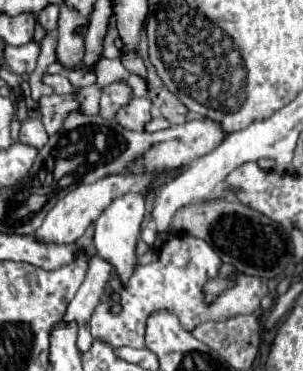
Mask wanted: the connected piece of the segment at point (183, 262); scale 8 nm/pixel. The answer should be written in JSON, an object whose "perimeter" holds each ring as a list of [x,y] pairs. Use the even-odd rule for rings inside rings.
{"perimeter":[[[175,235],[169,241],[165,241],[159,249],[157,261],[149,265],[137,265],[131,277],[123,283],[117,275],[111,277],[107,283],[105,295],[101,297],[93,317],[91,317],[91,335],[95,339],[101,339],[109,343],[111,347],[143,347],[145,337],[145,325],[151,315],[151,311],[171,311],[179,317],[181,327],[185,331],[193,331],[199,327],[199,323],[207,321],[223,321],[235,315],[253,313],[259,307],[261,297],[269,293],[267,285],[259,277],[249,277],[243,273],[233,273],[233,283],[227,291],[223,291],[215,301],[207,303],[203,295],[203,287],[209,279],[215,279],[219,275],[219,267],[223,261],[219,255],[199,237],[193,235]],[[113,295],[119,295],[121,311],[111,311],[113,307]]]}

